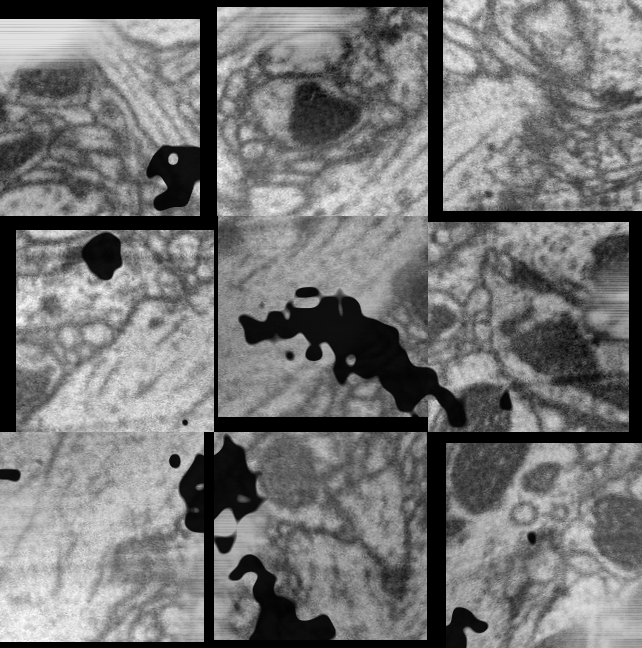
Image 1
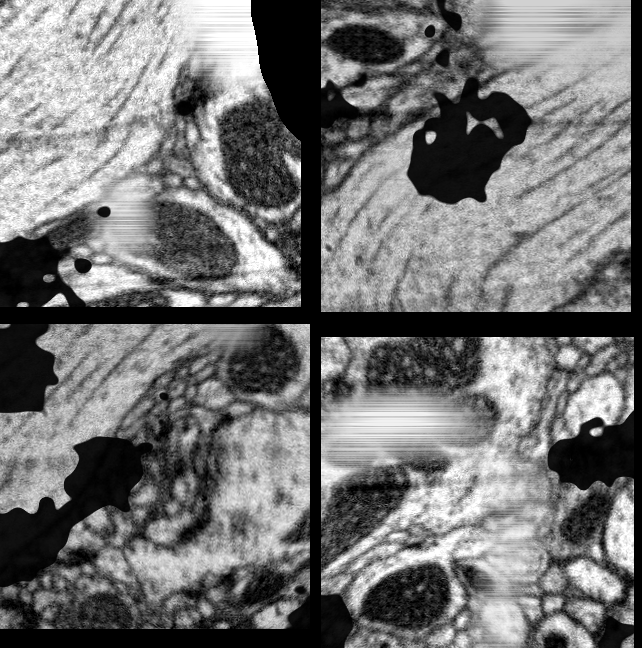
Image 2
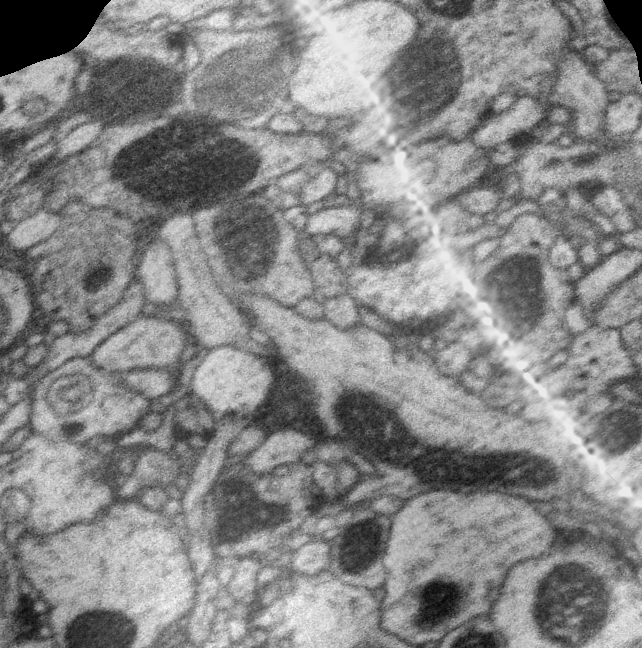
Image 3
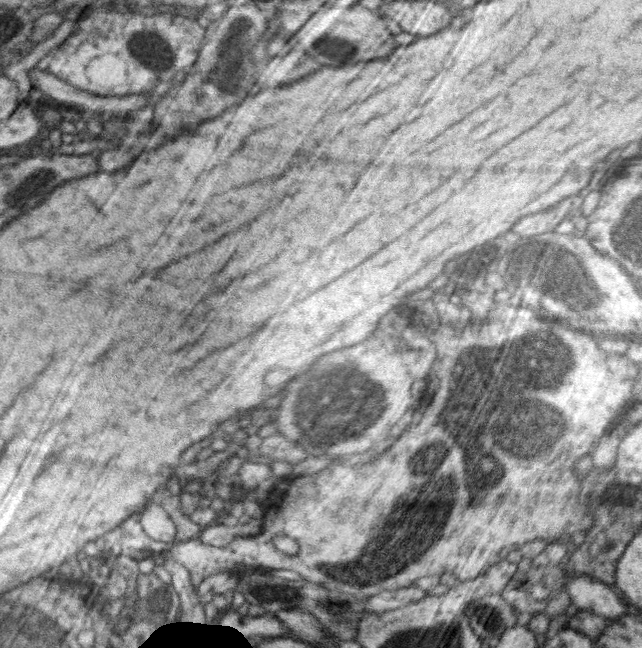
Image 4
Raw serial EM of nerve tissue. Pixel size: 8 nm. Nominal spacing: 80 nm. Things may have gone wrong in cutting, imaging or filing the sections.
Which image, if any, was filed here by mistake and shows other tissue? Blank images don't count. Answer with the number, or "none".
3

